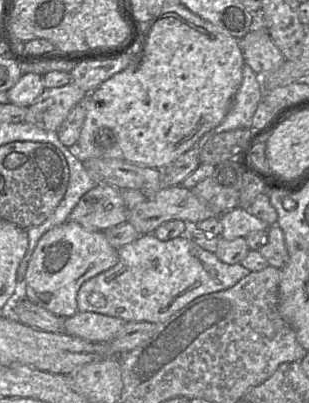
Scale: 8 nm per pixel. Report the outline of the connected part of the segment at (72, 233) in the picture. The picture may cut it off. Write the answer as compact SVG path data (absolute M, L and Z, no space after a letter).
M67 220L39 239L16 298L27 298L62 318L72 317L78 312L77 293L81 285L114 267L118 261L118 250L107 241L104 232L89 231L80 224Z

